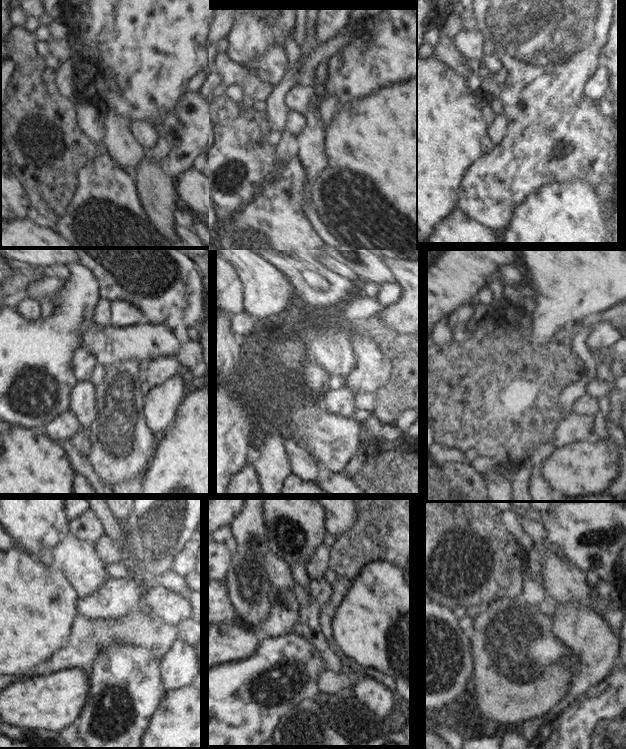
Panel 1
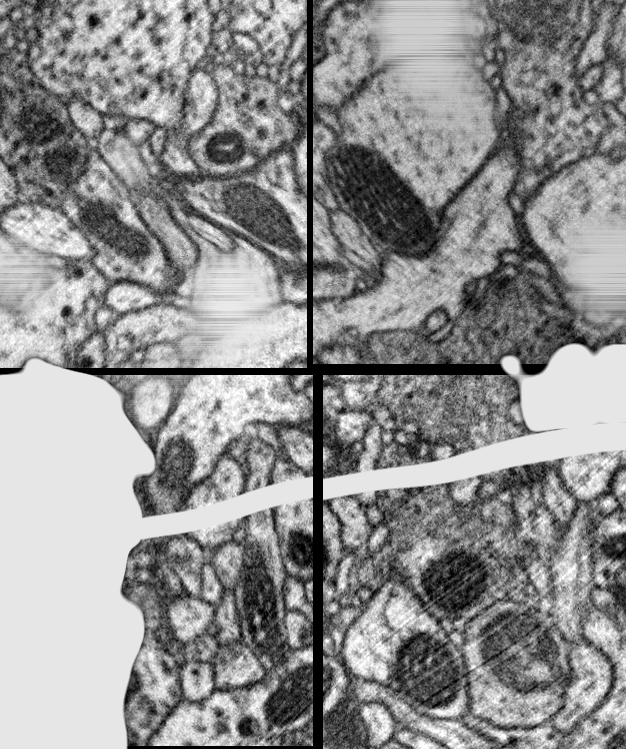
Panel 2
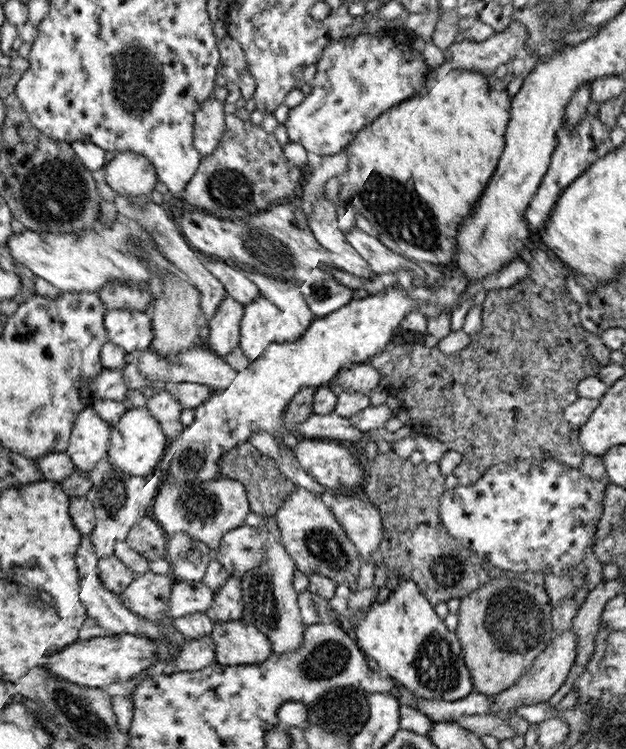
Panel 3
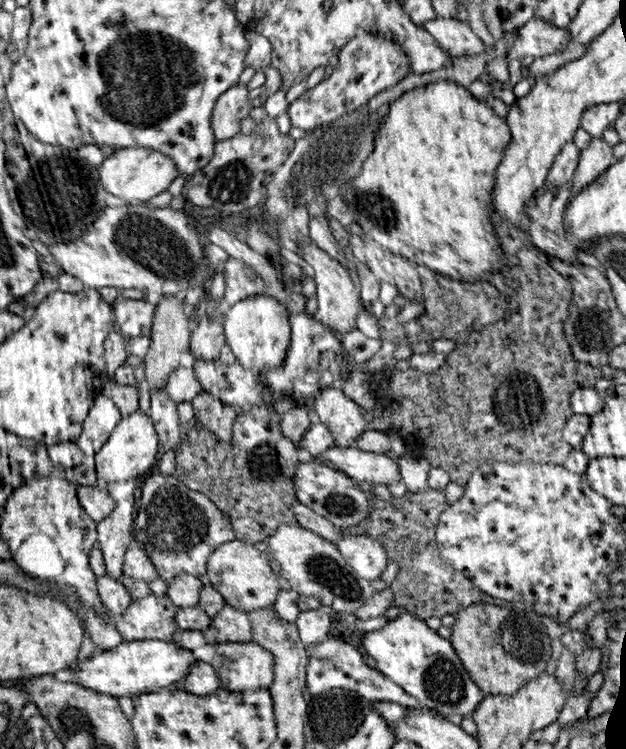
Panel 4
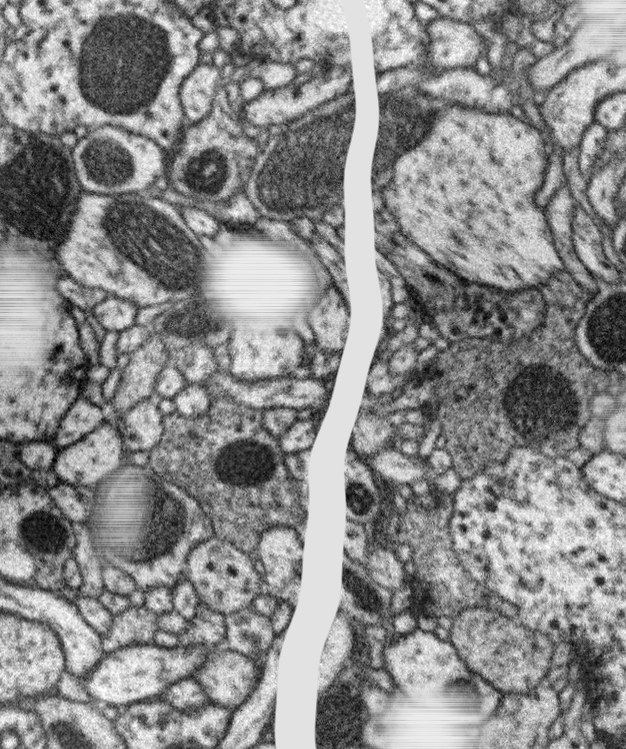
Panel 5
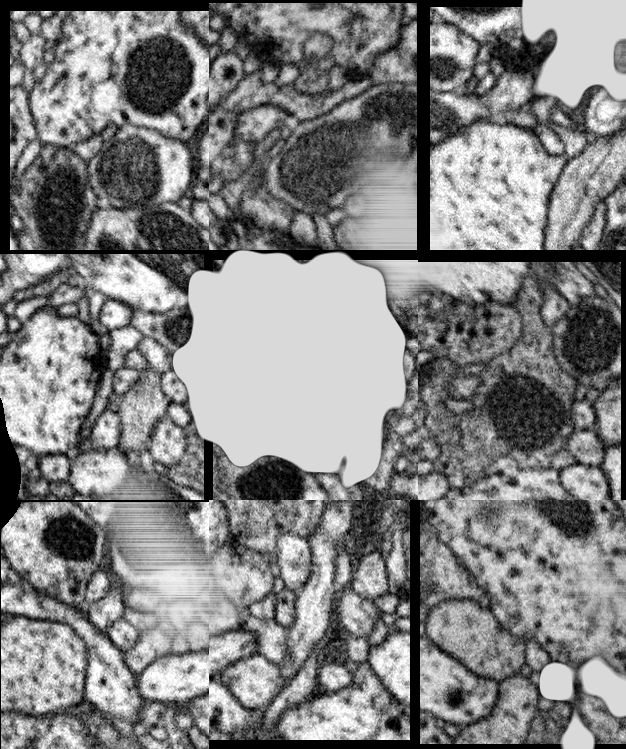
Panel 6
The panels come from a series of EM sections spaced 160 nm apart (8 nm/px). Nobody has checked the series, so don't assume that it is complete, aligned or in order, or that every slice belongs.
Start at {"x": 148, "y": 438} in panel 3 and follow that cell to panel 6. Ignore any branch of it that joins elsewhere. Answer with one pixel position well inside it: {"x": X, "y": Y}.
{"x": 102, "y": 472}

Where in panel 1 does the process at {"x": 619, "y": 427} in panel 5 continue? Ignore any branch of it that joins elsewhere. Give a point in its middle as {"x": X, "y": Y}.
{"x": 585, "y": 468}

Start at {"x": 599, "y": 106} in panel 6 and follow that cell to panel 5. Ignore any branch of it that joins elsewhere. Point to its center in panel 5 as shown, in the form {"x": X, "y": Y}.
{"x": 610, "y": 114}

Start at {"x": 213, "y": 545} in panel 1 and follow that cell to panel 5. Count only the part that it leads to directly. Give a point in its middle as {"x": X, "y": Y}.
{"x": 224, "y": 579}

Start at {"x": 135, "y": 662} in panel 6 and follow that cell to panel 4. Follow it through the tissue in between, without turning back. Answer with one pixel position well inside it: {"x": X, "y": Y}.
{"x": 152, "y": 618}

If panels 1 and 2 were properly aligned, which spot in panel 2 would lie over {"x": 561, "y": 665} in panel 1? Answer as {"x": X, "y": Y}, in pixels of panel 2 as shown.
{"x": 570, "y": 680}

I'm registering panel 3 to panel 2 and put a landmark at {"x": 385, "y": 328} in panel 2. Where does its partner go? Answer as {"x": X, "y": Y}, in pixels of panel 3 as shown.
{"x": 398, "y": 328}

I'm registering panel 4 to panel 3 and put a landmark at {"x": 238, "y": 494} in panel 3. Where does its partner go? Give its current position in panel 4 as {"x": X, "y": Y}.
{"x": 223, "y": 513}

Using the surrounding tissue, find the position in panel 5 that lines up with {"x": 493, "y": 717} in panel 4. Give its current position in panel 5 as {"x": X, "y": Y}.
{"x": 506, "y": 720}

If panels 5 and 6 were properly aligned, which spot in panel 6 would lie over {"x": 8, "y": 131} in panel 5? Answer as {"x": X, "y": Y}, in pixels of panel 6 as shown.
{"x": 39, "y": 143}

